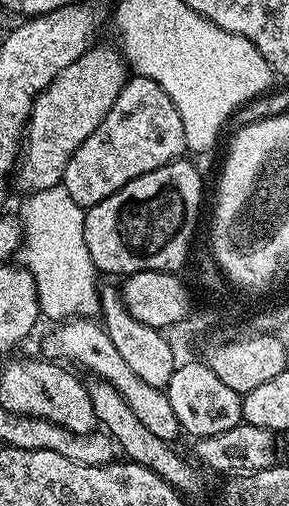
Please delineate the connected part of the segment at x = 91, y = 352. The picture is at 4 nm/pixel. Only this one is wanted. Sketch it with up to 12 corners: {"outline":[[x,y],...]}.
{"outline":[[86,318],[57,323],[41,355],[66,356],[113,384],[154,436],[182,429],[166,393],[146,384]]}

